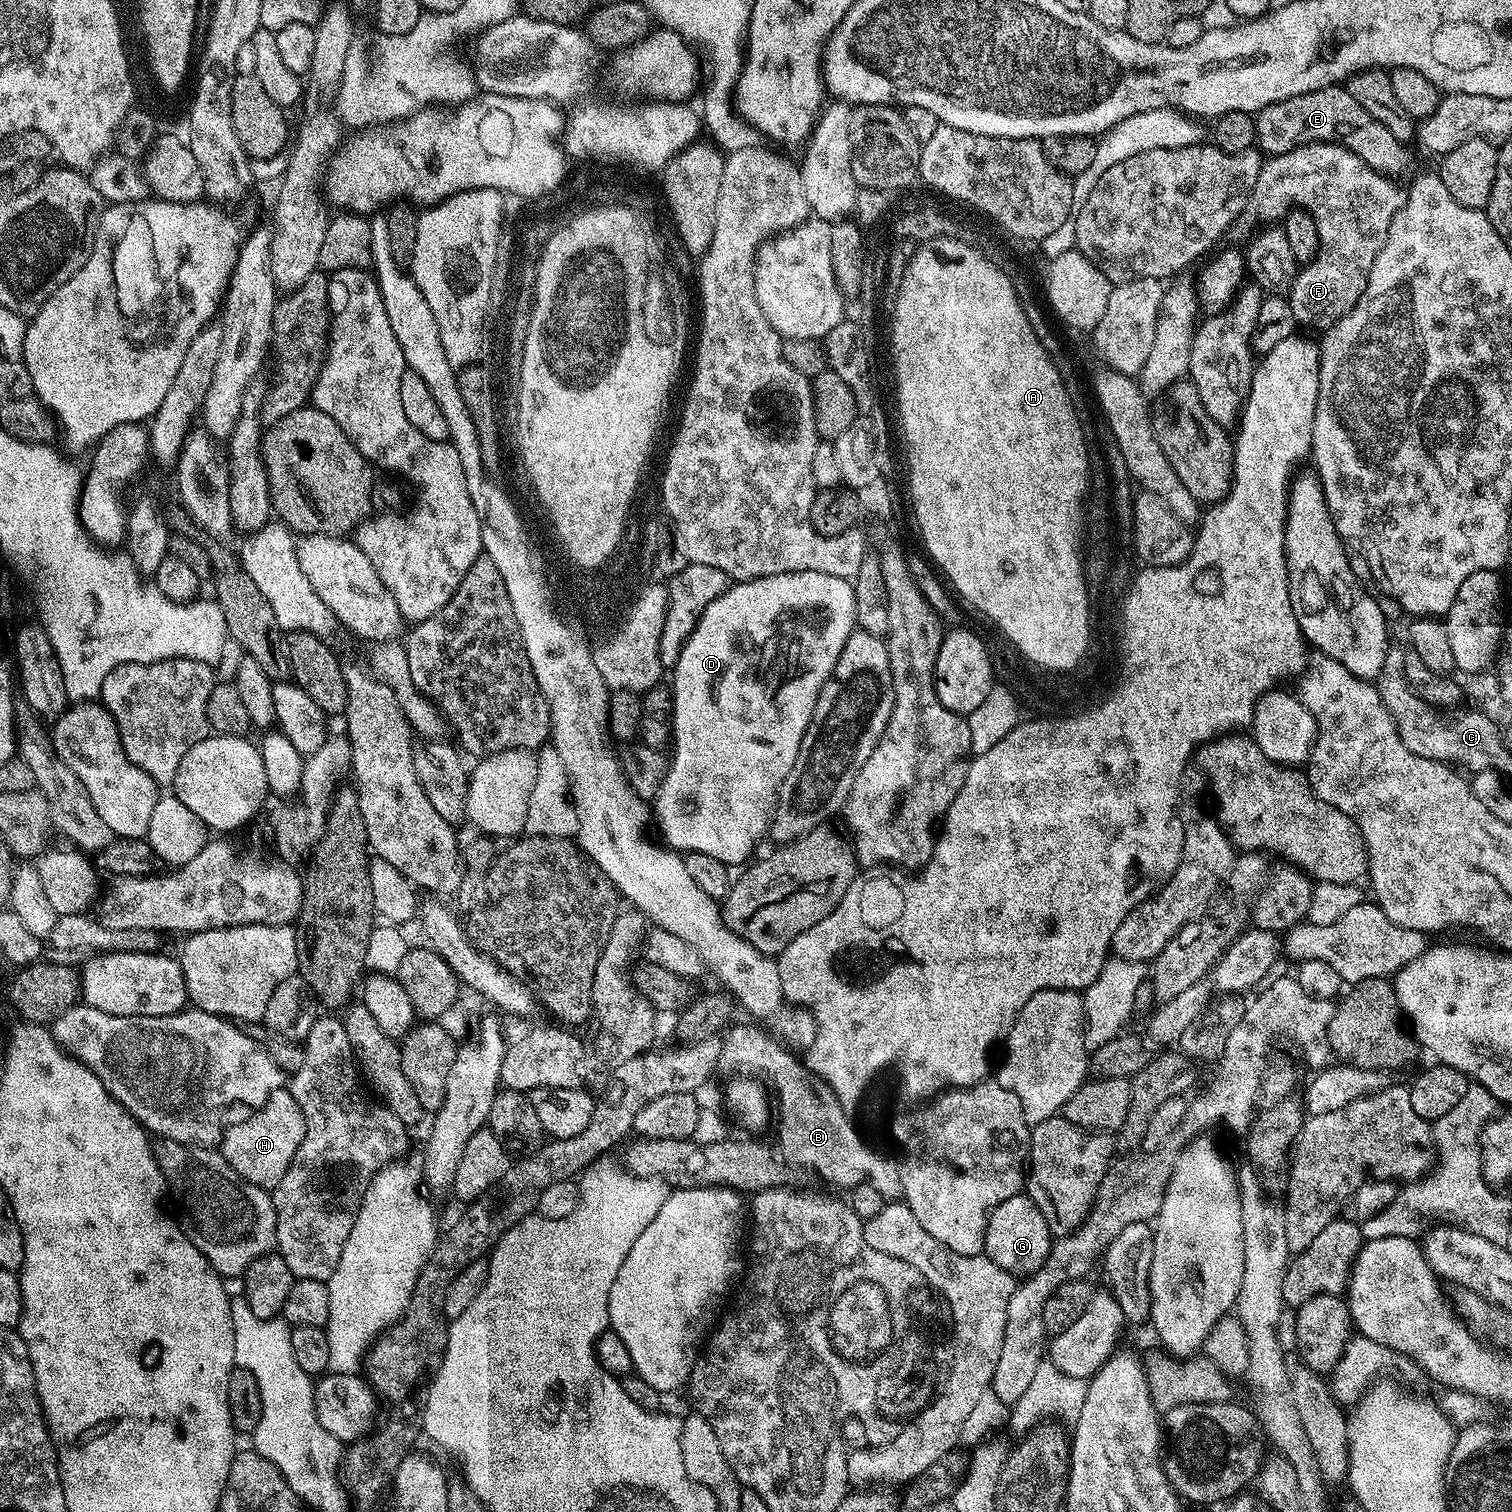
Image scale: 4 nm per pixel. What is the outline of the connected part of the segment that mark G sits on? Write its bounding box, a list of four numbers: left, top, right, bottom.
[983,1194,1053,1278]

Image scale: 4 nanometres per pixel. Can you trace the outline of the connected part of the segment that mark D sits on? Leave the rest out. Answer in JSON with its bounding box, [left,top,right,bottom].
[654,572,856,866]

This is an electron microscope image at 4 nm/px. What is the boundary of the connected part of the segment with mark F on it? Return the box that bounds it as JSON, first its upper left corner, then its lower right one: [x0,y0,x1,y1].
[1246,144,1405,330]

